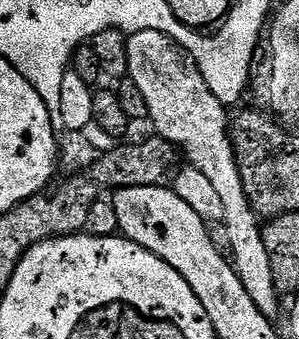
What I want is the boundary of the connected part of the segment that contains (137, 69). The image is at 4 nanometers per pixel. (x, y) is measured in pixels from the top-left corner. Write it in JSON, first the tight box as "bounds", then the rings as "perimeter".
{"bounds":[127,31,281,319],"perimeter":[[[138,31],[127,38],[128,74],[138,91],[142,91],[148,108],[147,120],[152,121],[155,136],[169,141],[181,154],[188,156],[187,164],[202,171],[222,198],[226,232],[230,234],[230,260],[246,287],[246,295],[254,299],[254,307],[269,319],[280,313],[281,294],[276,291],[272,260],[266,251],[261,218],[250,207],[244,176],[236,162],[232,146],[230,113],[210,91],[202,71],[183,47],[162,31]]]}

